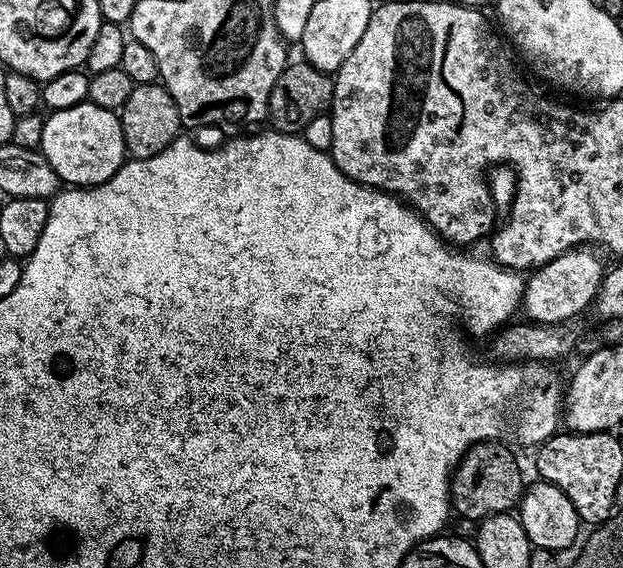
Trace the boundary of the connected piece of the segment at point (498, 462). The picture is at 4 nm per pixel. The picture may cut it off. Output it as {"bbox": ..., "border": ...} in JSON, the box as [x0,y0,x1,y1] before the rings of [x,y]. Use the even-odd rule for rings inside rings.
{"bbox":[451,440,525,520],"border":[[[499,440],[478,442],[468,450],[463,461],[451,475],[451,509],[463,518],[482,520],[494,514],[514,511],[523,499],[525,481],[515,454]]]}

